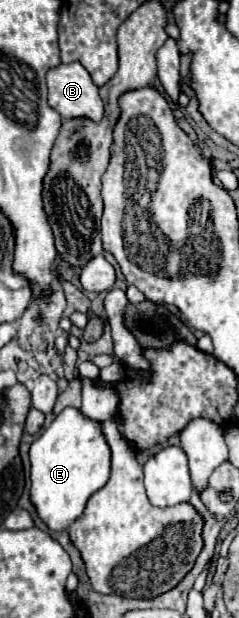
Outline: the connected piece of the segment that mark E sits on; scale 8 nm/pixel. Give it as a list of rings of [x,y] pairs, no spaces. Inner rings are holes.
[[[73,406],[57,414],[53,424],[31,444],[29,456],[31,456],[31,502],[35,504],[39,518],[51,530],[65,530],[69,524],[73,524],[83,514],[89,496],[103,488],[111,474],[111,452],[103,436],[101,424],[97,420],[87,418],[79,408]]]

